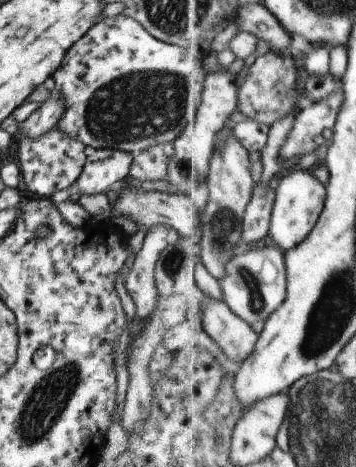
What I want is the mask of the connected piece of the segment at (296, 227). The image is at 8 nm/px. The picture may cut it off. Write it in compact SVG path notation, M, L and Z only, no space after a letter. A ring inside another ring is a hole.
M310 170L295 171L281 179L272 217L271 238L284 250L300 247L319 224L328 200L328 186L325 185Z

